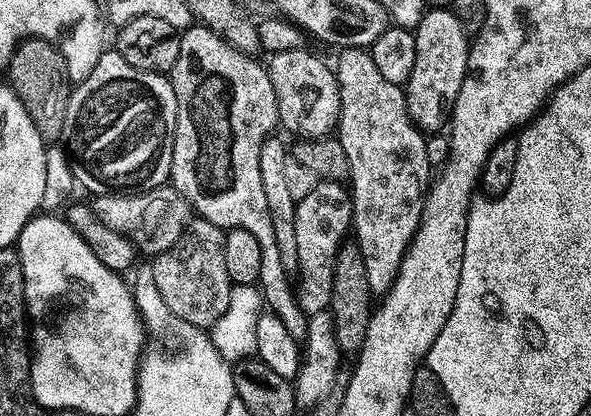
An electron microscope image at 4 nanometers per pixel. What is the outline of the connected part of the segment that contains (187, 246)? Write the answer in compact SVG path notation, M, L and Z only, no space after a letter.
M197 217L188 224L180 243L156 256L153 263L155 285L171 311L180 322L208 328L225 312L231 290L229 274L223 266L223 231L214 223Z

